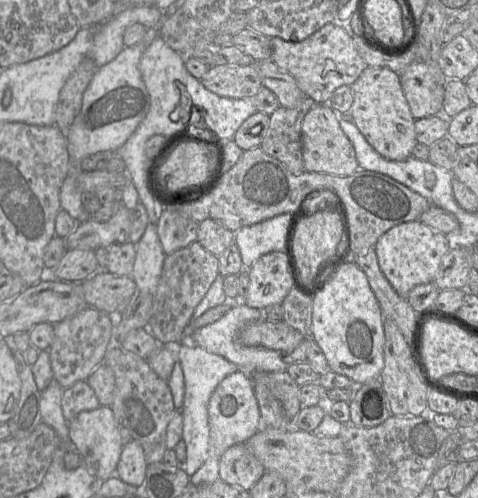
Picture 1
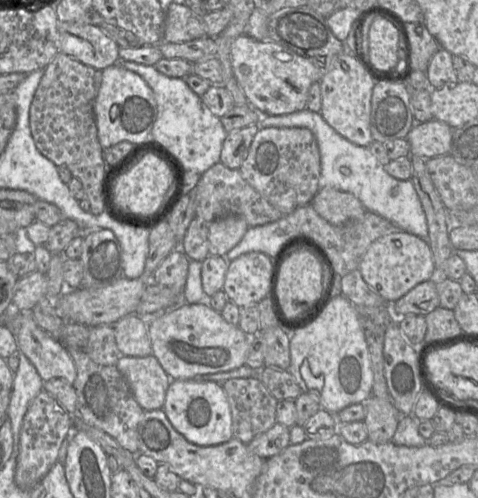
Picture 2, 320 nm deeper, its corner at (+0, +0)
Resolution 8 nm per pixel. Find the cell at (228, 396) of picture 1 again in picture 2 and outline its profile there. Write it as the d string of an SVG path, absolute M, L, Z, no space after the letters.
M172 380L166 392L163 410L172 426L196 445L219 445L233 438L230 405L222 384L213 381Z

